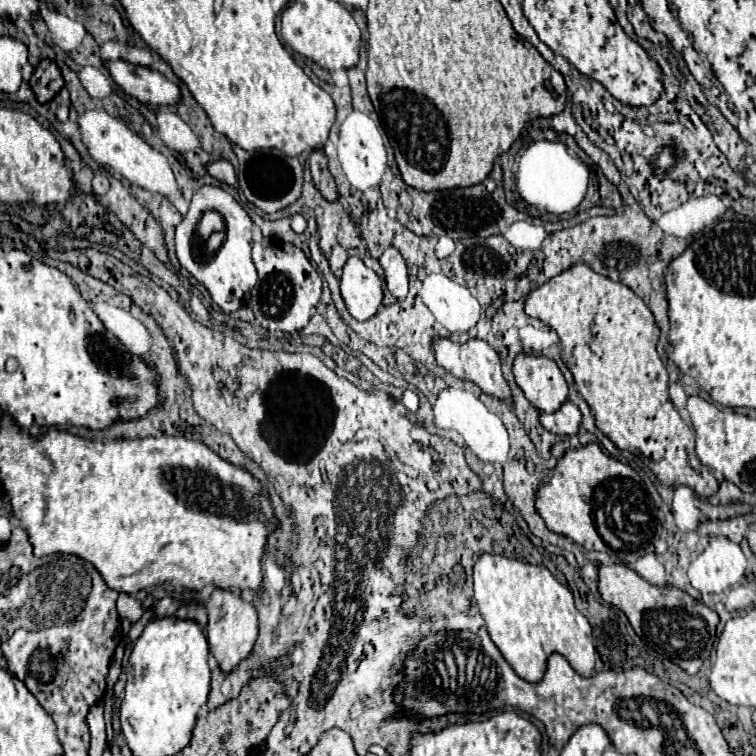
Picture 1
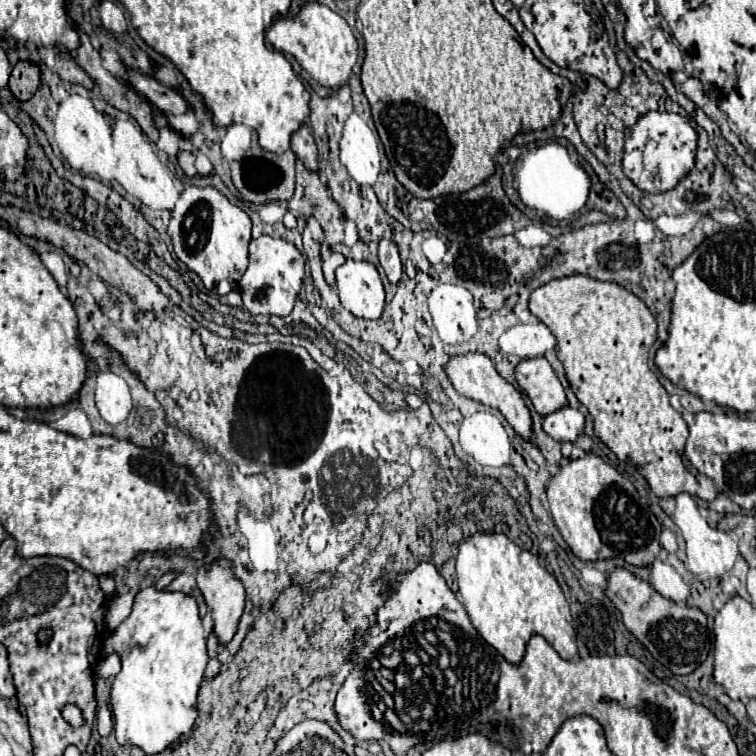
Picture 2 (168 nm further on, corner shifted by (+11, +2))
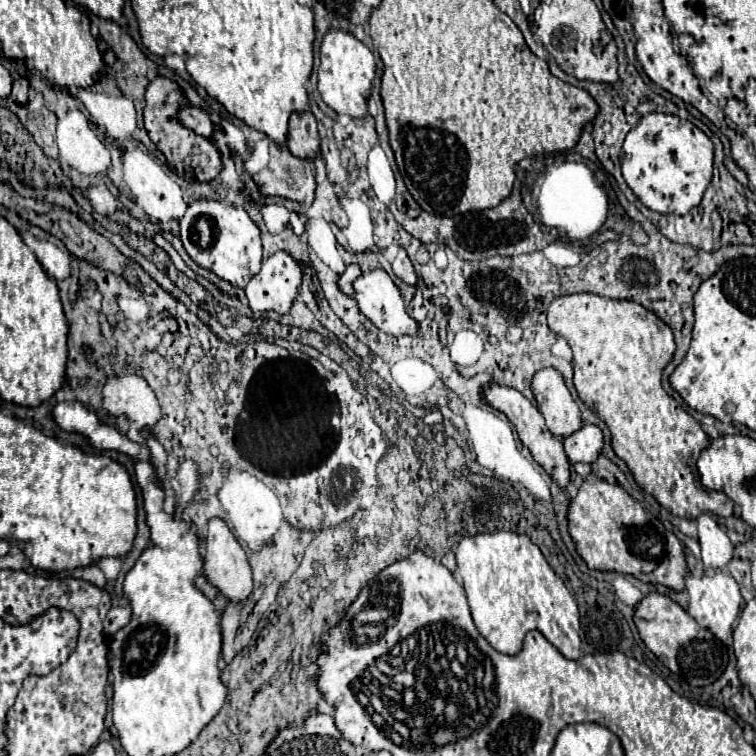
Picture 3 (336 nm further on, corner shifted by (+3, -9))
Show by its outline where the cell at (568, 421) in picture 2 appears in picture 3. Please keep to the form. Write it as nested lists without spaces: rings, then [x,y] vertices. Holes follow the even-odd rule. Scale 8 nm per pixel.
[[[585,423],[577,433],[563,439],[565,453],[571,463],[593,463],[603,449],[603,431]]]

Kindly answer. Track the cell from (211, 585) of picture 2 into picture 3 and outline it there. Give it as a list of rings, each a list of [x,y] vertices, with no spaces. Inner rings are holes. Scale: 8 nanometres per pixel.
[[[217,517],[209,521],[209,533],[207,533],[207,539],[205,539],[203,573],[233,603],[241,603],[241,601],[245,601],[251,595],[253,579],[251,579],[251,567],[249,567],[247,555],[245,555],[243,547],[239,545],[239,541],[235,539],[235,535],[229,531],[227,523],[223,519],[217,519]]]

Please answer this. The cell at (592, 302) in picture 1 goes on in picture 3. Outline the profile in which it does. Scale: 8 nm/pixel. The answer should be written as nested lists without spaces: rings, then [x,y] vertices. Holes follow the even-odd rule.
[[[577,293],[557,297],[549,305],[547,313],[549,329],[563,337],[573,349],[575,389],[579,399],[601,417],[611,431],[611,445],[617,457],[621,457],[633,479],[641,489],[653,495],[661,507],[683,519],[697,519],[701,513],[715,513],[719,517],[733,515],[733,501],[719,491],[707,493],[697,479],[695,461],[699,453],[709,447],[709,435],[701,429],[701,423],[693,419],[661,385],[661,375],[667,363],[673,359],[675,341],[671,329],[649,309],[633,301],[615,301],[591,293]]]

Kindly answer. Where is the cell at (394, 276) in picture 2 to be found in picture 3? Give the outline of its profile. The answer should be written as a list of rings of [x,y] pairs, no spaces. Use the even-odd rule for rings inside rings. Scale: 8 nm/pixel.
[[[399,249],[397,257],[395,257],[395,261],[391,265],[393,265],[395,275],[401,277],[405,283],[409,283],[409,285],[415,285],[417,283],[417,273],[415,273],[415,269],[413,269],[413,265],[411,265],[405,249]]]

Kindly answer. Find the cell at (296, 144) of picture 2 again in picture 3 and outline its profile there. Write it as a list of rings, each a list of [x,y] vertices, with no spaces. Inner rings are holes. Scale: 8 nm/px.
[[[311,111],[293,113],[289,117],[289,135],[287,135],[289,151],[297,157],[313,157],[319,153],[319,133],[317,121]]]

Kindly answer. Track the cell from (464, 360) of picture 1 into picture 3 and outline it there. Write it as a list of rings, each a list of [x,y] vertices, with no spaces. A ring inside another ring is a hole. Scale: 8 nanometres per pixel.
[[[491,383],[491,385],[487,385],[487,389],[485,389],[483,393],[485,393],[485,399],[487,399],[487,403],[489,403],[491,407],[495,407],[497,411],[501,411],[501,413],[505,413],[505,415],[509,417],[509,421],[511,421],[511,423],[515,425],[515,429],[517,429],[517,435],[519,435],[521,443],[531,451],[533,459],[551,475],[551,479],[553,479],[561,489],[565,489],[565,487],[569,485],[569,481],[571,481],[571,465],[569,465],[569,459],[567,459],[567,455],[565,455],[563,441],[551,435],[551,431],[545,427],[545,419],[543,419],[543,415],[539,413],[539,409],[537,409],[529,399],[525,399],[519,391],[515,391],[515,389],[511,389],[511,387],[501,387],[501,385],[497,385],[497,383]]]

